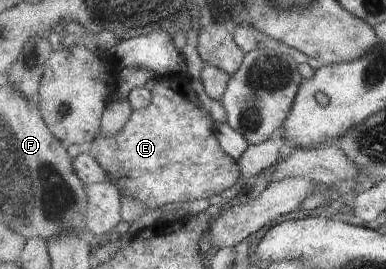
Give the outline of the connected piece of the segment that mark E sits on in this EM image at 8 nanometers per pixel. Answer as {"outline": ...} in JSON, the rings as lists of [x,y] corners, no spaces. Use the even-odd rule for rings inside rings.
{"outline":[[[170,75],[156,78],[154,99],[148,108],[131,113],[130,122],[122,130],[122,134],[112,137],[98,138],[86,148],[101,162],[109,174],[109,182],[120,193],[131,196],[144,203],[147,211],[163,208],[174,202],[192,202],[201,198],[218,197],[222,192],[236,186],[240,180],[241,166],[229,154],[224,152],[220,141],[216,138],[216,128],[212,114],[200,104],[200,100],[187,77]]]}

